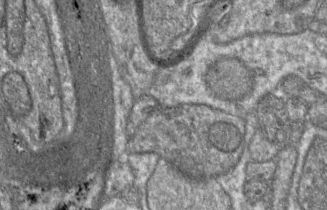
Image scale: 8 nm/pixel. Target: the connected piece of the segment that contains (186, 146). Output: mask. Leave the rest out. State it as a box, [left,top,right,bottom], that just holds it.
[127,104,246,179]

